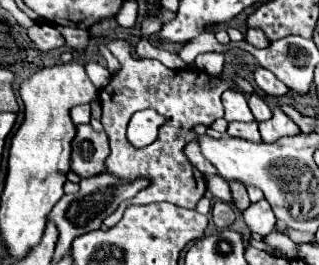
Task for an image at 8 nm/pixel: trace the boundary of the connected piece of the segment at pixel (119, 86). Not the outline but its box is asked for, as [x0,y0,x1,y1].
[99,41,235,227]

